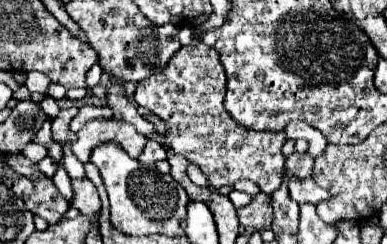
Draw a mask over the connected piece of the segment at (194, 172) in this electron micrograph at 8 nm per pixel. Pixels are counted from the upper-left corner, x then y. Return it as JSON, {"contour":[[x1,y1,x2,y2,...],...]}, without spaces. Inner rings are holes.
{"contour":[[190,163,188,165,187,175,194,184,202,187,210,187,206,180,206,177,204,176,204,174,202,174,200,168,198,168,198,166,196,166,195,164]]}

